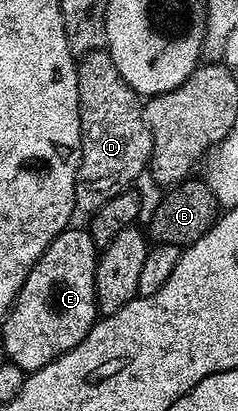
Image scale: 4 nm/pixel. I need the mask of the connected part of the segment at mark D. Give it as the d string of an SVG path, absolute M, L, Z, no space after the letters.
M97 49L96 51L86 54L85 57L77 62L76 68L78 70L78 114L80 115L80 131L82 132L82 161L78 164L78 174L76 175L76 183L74 184L74 203L81 212L83 209L86 215L92 215L100 207L104 207L104 203L108 203L108 199L127 192L127 190L133 186L130 184L132 184L142 172L144 174L147 172L154 139L150 135L150 128L146 126L144 105L140 100L139 94L135 93L134 88L121 77L120 71L116 69L116 64L113 62L113 59L110 58L110 54L106 49Z

